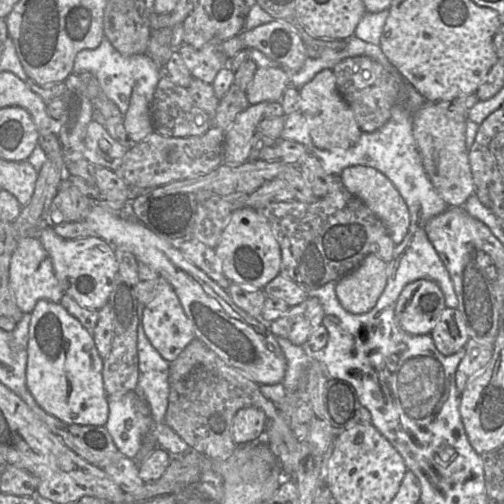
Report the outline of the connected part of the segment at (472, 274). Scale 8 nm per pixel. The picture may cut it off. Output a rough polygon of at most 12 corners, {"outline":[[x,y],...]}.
{"outline":[[447,207],[424,229],[449,272],[469,338],[493,346],[501,317],[477,264],[476,220]]}

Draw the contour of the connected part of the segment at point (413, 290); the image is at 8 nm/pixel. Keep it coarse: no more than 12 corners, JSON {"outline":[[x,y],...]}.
{"outline":[[438,284],[402,289],[395,317],[405,332],[430,335],[445,308]]}

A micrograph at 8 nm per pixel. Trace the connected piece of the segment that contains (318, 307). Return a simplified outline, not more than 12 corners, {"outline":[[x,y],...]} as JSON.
{"outline":[[309,297],[268,324],[276,338],[307,342],[322,325],[321,302]]}

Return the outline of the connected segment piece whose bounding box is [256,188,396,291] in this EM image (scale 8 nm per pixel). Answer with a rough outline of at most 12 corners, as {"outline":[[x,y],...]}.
{"outline":[[345,188],[256,211],[280,274],[306,291],[368,255],[394,258],[383,222]]}

